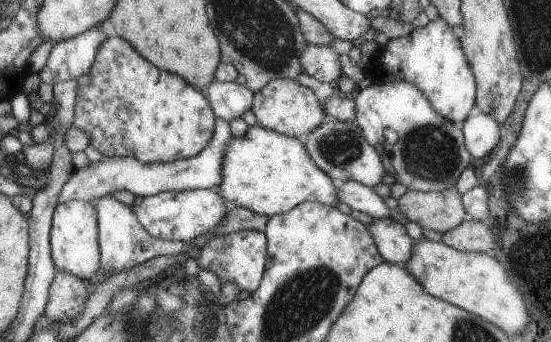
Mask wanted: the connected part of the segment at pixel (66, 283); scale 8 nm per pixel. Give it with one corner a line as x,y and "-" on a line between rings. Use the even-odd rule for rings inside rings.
57,271
48,288
44,315
58,323
71,321
84,309
85,298
87,290
83,279

